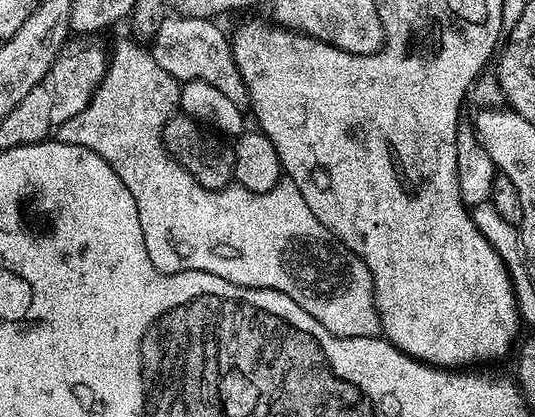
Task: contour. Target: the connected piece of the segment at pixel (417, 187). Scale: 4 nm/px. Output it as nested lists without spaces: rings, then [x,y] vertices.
[[[273,22],[242,23],[232,31],[230,44],[236,69],[240,69],[240,77],[246,86],[248,107],[254,110],[258,118],[257,126],[262,134],[272,141],[276,149],[276,157],[280,157],[285,178],[300,189],[300,197],[312,209],[316,221],[324,225],[348,250],[356,253],[368,265],[374,282],[374,300],[377,315],[380,317],[382,335],[396,349],[405,355],[428,363],[431,367],[443,369],[470,369],[475,365],[494,365],[497,359],[502,359],[515,346],[519,338],[518,302],[514,296],[514,286],[510,274],[506,272],[504,261],[488,245],[488,241],[476,229],[471,208],[463,203],[460,197],[460,181],[456,173],[456,149],[460,138],[458,118],[462,115],[464,104],[458,97],[468,97],[458,93],[458,87],[434,87],[434,73],[426,71],[426,63],[402,63],[402,55],[385,55],[377,51],[373,57],[351,56],[344,49],[336,49],[319,39],[313,39],[299,31],[289,31]]]

